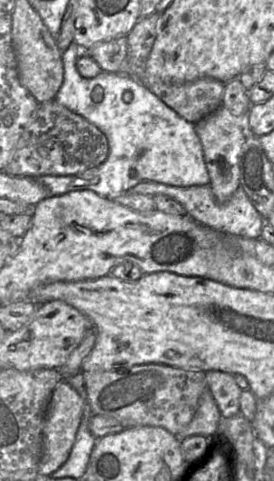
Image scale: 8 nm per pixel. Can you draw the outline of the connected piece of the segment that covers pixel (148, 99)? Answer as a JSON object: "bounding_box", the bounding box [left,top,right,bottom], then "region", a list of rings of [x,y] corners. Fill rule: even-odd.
{"bounding_box":[34,41,209,199],"region":[[[75,41],[62,52],[64,80],[54,100],[72,112],[83,116],[103,132],[108,141],[108,157],[98,167],[76,175],[46,175],[34,179],[43,185],[51,196],[88,190],[108,199],[115,199],[142,182],[157,182],[174,187],[209,185],[209,174],[204,162],[202,144],[195,130],[195,124],[179,116],[158,96],[130,76],[101,71],[94,78],[82,77],[76,68],[76,61],[82,53],[86,53],[86,51],[83,51]],[[96,86],[103,89],[103,99],[100,102],[95,102],[92,99],[92,93]],[[125,91],[133,93],[133,98],[129,103],[123,101],[122,96]]]}

